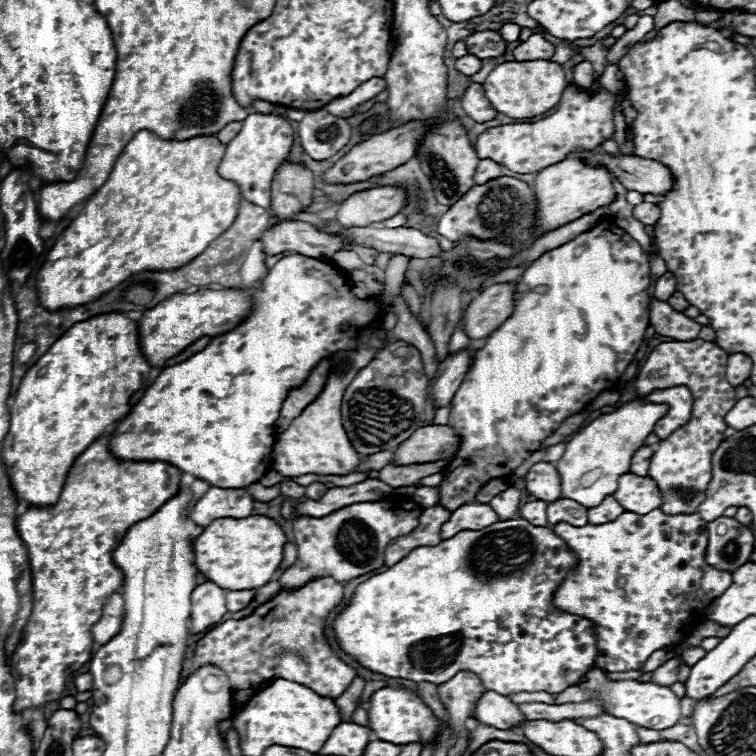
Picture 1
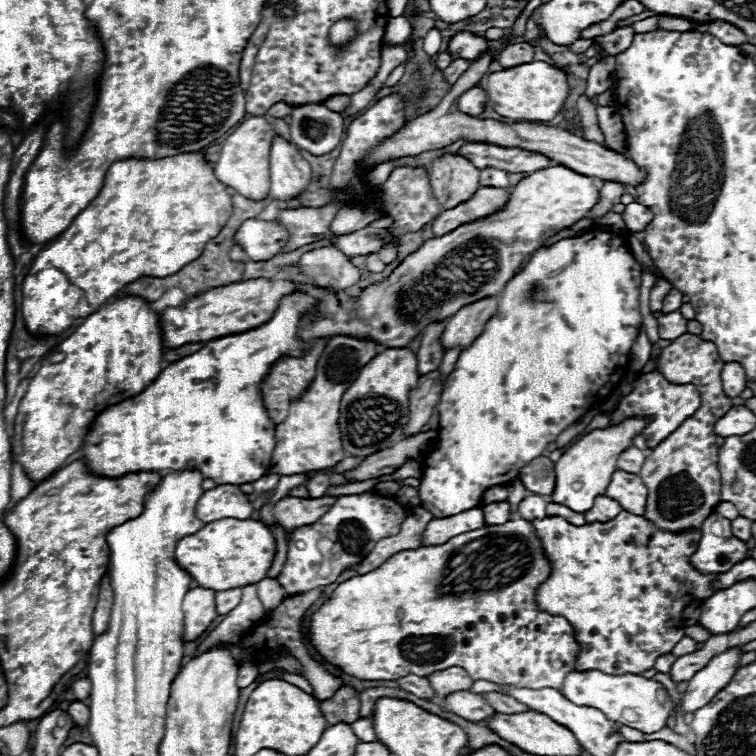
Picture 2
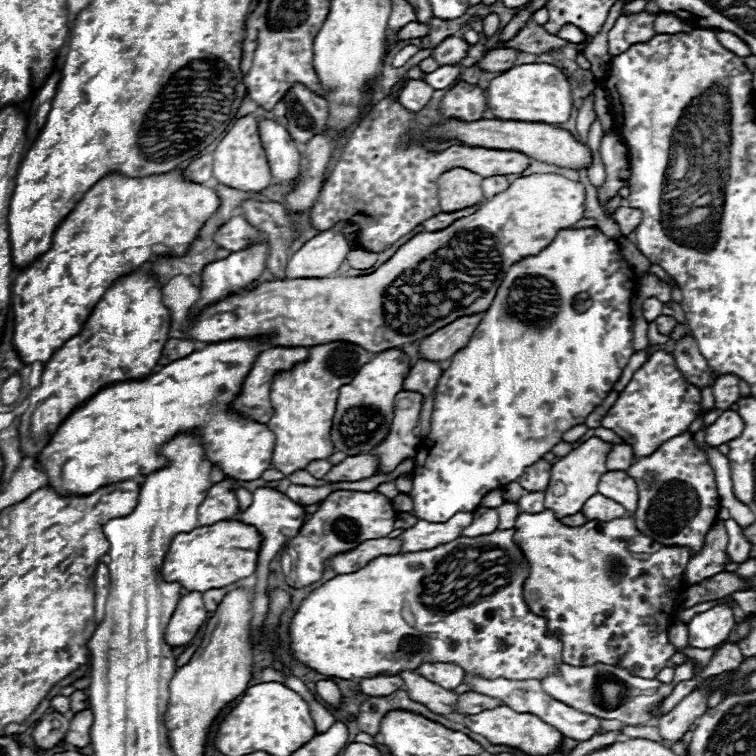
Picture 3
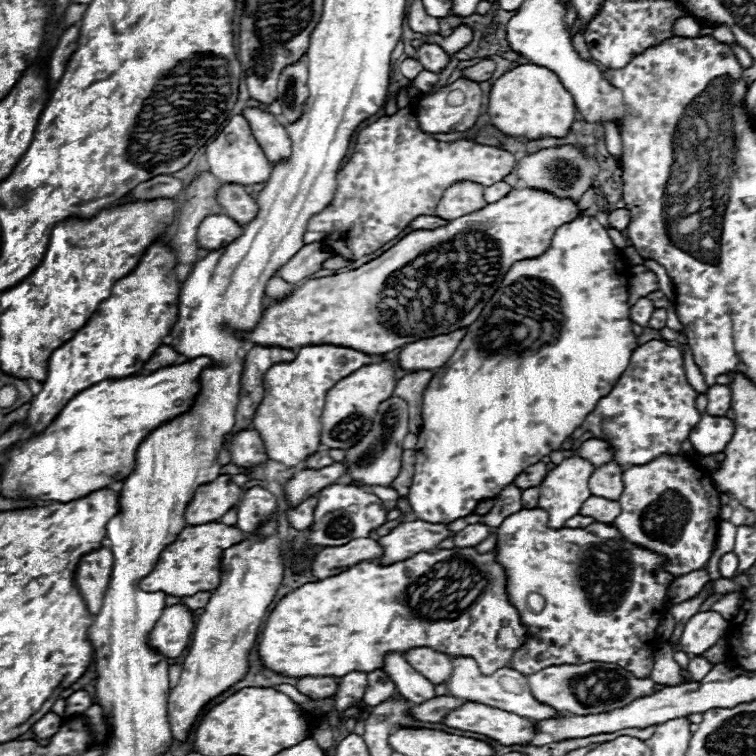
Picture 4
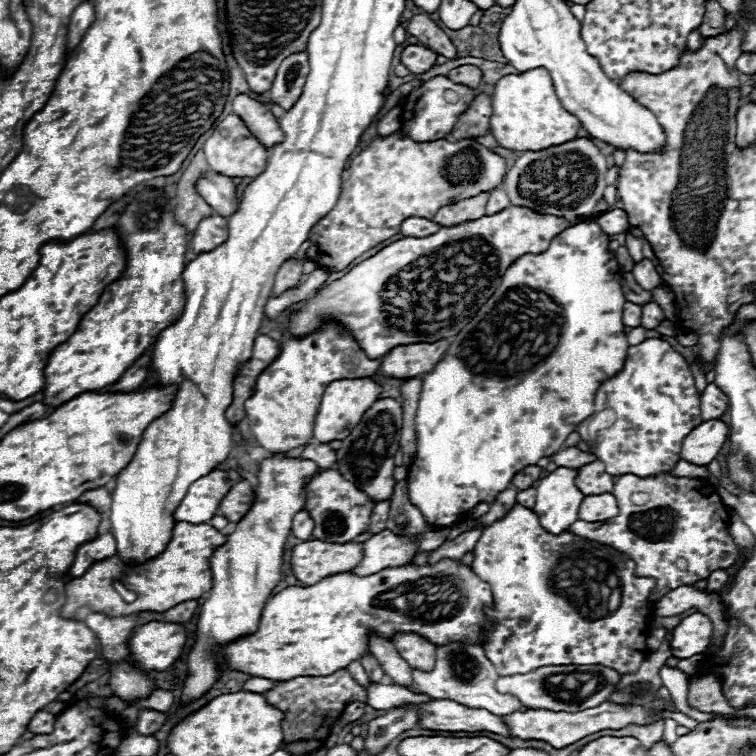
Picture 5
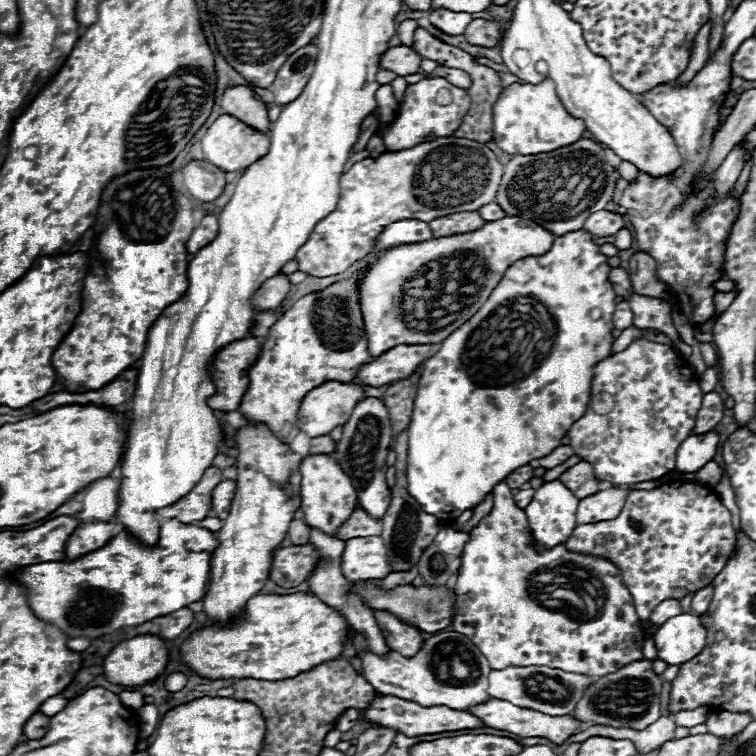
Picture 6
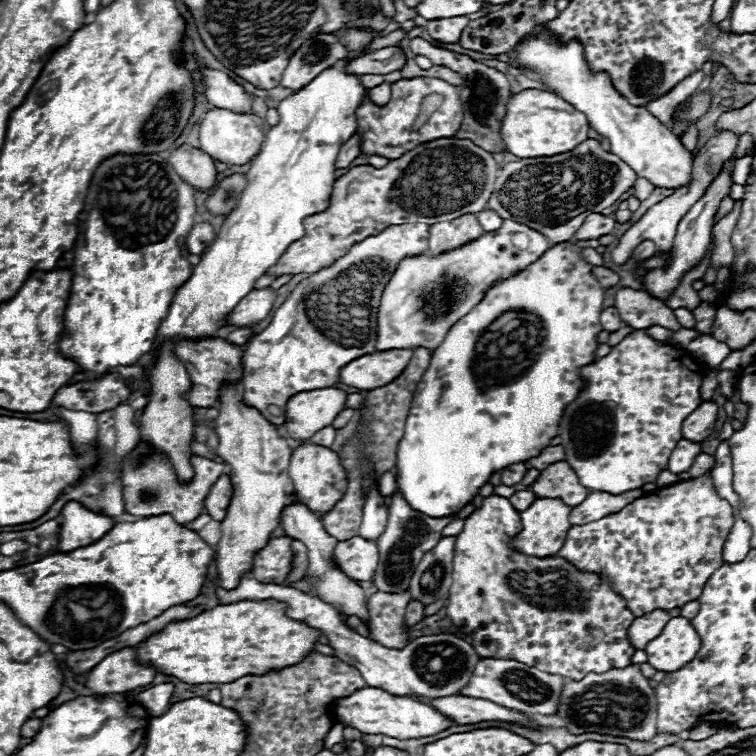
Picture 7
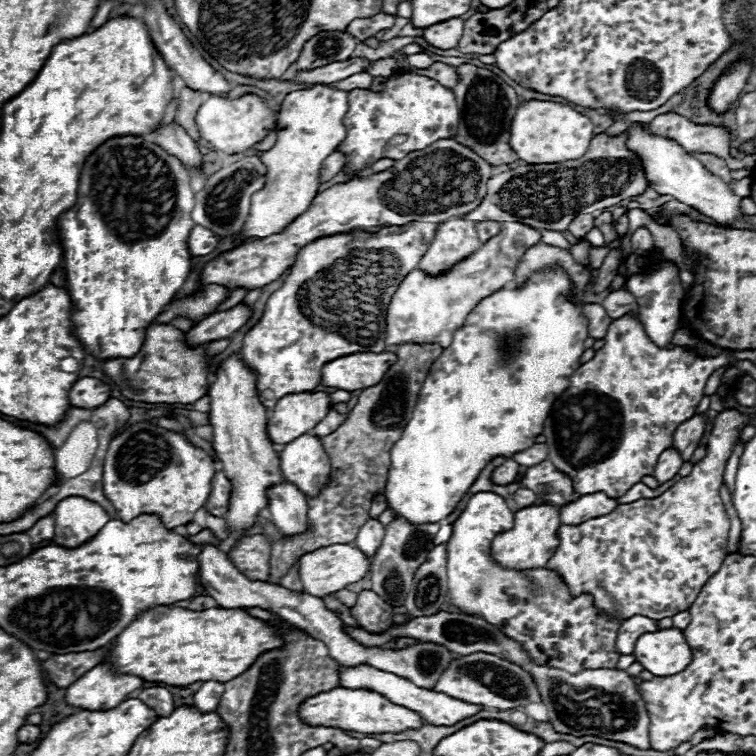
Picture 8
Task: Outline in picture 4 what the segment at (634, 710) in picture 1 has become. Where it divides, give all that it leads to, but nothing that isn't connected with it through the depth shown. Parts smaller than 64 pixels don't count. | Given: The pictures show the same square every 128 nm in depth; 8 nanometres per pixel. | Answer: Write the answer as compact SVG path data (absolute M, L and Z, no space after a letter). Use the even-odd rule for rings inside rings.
M586 662L586 664L560 664L548 666L536 674L528 676L528 686L532 696L546 706L570 714L600 714L614 708L622 708L640 696L654 692L654 682L650 678L634 678L628 670L616 664Z

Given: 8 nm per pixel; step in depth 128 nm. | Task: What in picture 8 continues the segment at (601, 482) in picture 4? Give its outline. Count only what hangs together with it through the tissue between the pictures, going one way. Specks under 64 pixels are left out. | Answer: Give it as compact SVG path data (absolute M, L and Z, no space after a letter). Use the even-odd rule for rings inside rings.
M544 460L536 466L526 468L524 476L520 476L518 480L524 488L530 488L532 492L536 492L538 498L542 498L544 502L554 502L558 506L564 506L576 498L580 498L574 488L572 482L566 474L562 474L560 470L556 470L556 466L552 466L552 462Z

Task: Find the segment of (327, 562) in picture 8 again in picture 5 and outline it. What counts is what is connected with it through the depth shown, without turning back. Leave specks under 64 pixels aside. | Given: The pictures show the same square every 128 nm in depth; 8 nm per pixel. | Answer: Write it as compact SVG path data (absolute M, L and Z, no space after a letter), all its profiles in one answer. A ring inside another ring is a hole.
M382 530L364 542L364 558L350 572L376 574L376 570L384 570L384 566L404 566L412 560L422 536L424 534L420 534L416 542L406 542L394 532Z

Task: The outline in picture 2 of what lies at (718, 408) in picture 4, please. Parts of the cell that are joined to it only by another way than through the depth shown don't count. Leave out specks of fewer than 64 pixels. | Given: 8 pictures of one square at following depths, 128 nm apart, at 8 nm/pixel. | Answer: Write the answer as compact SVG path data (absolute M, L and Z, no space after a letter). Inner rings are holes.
M736 362L726 364L722 368L722 386L724 386L724 394L728 394L728 398L740 396L740 392L746 388L744 368Z

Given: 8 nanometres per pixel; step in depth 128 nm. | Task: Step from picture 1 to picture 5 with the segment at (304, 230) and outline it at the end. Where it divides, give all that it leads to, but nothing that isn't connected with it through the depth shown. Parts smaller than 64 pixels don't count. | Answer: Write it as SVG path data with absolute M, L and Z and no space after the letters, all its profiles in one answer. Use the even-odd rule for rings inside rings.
M208 216L194 230L194 236L190 238L190 246L192 246L194 254L200 254L200 252L208 252L208 250L220 246L226 238L228 238L226 218Z

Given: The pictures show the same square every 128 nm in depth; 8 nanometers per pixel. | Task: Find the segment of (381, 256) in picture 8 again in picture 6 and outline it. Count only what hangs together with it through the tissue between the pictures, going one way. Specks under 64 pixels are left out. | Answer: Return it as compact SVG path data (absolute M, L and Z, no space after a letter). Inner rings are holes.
M400 220L394 224L388 224L382 234L376 238L374 248L372 248L372 256L366 258L364 268L372 266L380 254L384 254L386 250L390 250L392 246L402 246L402 244L412 244L412 242L426 242L432 238L432 232L428 228L426 222L422 220ZM354 272L350 278L334 282L320 292L310 292L294 302L294 306L272 324L272 330L262 340L258 358L248 368L250 384L240 410L248 420L264 422L272 434L286 444L298 434L296 412L312 388L328 380L352 382L358 366L372 360L362 314L356 304L358 274L360 272Z

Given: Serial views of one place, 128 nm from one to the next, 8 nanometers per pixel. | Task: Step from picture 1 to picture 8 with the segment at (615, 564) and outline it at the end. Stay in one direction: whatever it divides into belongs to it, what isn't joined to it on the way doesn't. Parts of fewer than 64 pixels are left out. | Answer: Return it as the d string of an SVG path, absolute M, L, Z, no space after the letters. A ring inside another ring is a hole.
M478 492L470 496L464 512L452 522L452 536L446 542L448 590L452 604L464 614L484 616L506 636L520 642L536 662L548 662L550 666L568 672L580 672L592 666L614 668L620 658L614 648L620 622L602 616L594 608L590 594L578 598L570 596L560 576L548 568L526 572L496 570L490 558L490 544L496 534L510 530L512 524L514 514L502 496L494 492Z

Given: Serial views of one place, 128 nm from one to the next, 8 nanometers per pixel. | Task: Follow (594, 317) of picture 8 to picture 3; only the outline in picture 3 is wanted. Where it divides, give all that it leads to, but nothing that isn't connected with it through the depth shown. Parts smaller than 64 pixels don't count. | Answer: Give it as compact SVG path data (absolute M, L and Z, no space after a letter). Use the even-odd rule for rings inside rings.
M646 298L642 302L642 316L646 318L646 322L654 322L660 314L662 314L662 302L656 298Z

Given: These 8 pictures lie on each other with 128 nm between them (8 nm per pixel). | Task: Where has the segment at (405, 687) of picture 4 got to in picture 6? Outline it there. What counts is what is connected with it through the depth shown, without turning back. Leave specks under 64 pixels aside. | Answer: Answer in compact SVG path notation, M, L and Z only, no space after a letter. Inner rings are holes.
M310 528L310 538L308 538L308 542L310 542L310 544L318 550L318 554L320 554L320 560L318 560L316 570L314 570L312 576L308 576L308 580L306 580L306 582L310 584L310 592L316 594L324 604L336 608L336 610L348 620L348 624L366 638L368 646L370 646L376 654L388 652L390 648L388 648L386 642L384 642L384 636L382 636L382 632L380 632L380 628L378 628L378 624L376 624L376 618L374 618L372 610L364 604L364 600L362 600L358 594L350 592L352 586L354 586L354 582L346 580L344 574L342 574L340 564L342 564L342 552L344 552L346 542L344 542L344 540L338 540L338 538L332 538L332 536L316 530L316 528Z

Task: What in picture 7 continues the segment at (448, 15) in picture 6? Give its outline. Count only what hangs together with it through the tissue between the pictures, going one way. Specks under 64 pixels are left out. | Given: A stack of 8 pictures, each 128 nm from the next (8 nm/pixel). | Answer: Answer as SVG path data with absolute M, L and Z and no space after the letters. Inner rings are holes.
M442 18L442 20L430 20L426 24L428 34L444 44L456 44L462 36L462 30L468 26L468 18Z

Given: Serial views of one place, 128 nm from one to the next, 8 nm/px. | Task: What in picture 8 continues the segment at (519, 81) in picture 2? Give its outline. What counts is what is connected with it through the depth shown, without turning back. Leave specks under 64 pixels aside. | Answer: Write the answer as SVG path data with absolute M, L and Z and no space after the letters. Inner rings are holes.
M542 100L524 102L516 110L510 128L510 146L512 150L516 150L518 158L524 160L526 164L556 164L556 162L576 160L588 150L592 138L594 138L594 126L584 114L572 110L566 104L542 102Z

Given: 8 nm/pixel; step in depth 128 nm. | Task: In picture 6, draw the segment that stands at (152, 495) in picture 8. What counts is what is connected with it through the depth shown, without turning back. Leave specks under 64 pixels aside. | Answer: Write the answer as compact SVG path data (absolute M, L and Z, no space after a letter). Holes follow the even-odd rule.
M210 466L204 476L200 478L200 482L178 502L174 502L168 508L160 508L156 510L156 518L158 520L170 520L176 518L184 524L196 522L196 520L204 520L208 516L208 512L212 510L212 490L220 480L236 479L237 469L232 466L226 469L220 469L216 466Z

